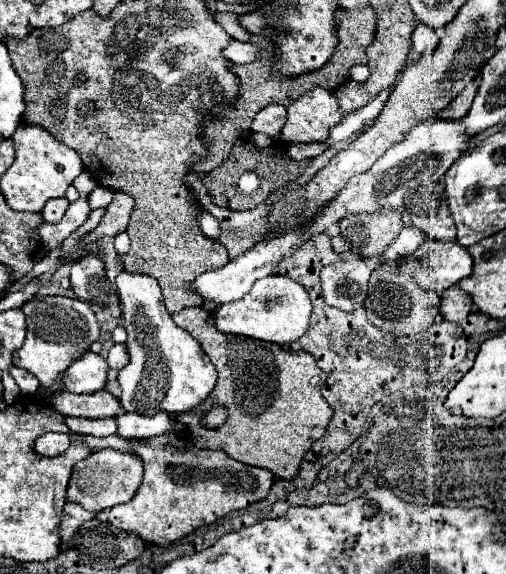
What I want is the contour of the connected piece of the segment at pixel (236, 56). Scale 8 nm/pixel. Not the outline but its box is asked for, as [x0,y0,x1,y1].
[223,40,261,64]

